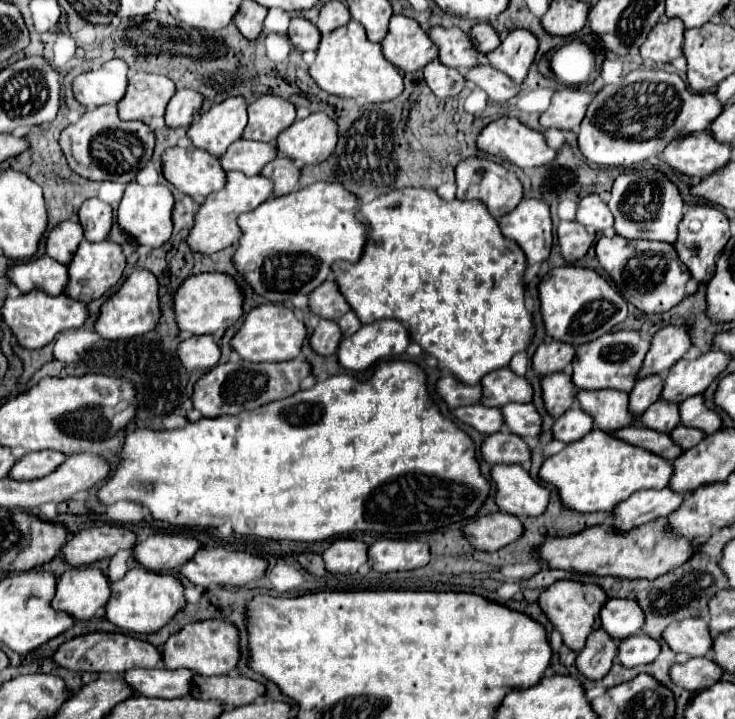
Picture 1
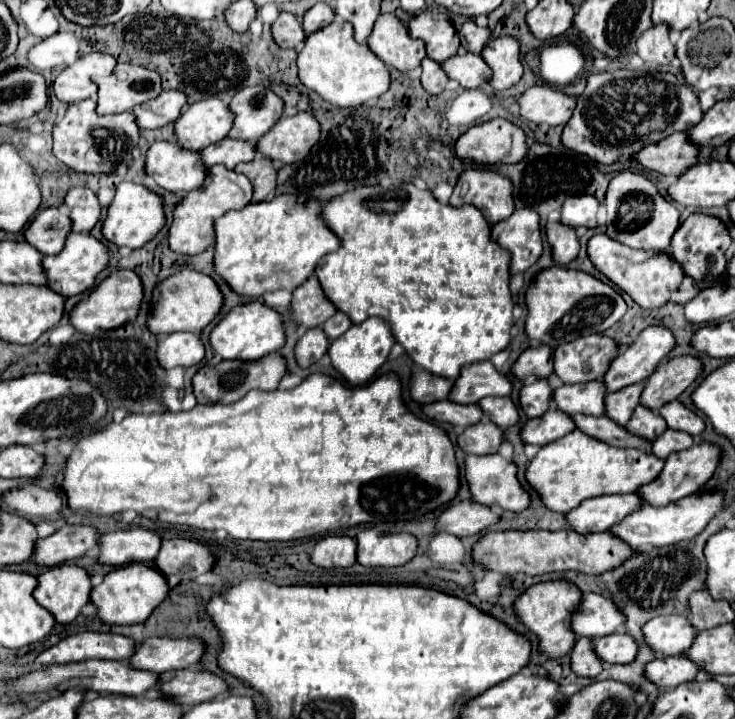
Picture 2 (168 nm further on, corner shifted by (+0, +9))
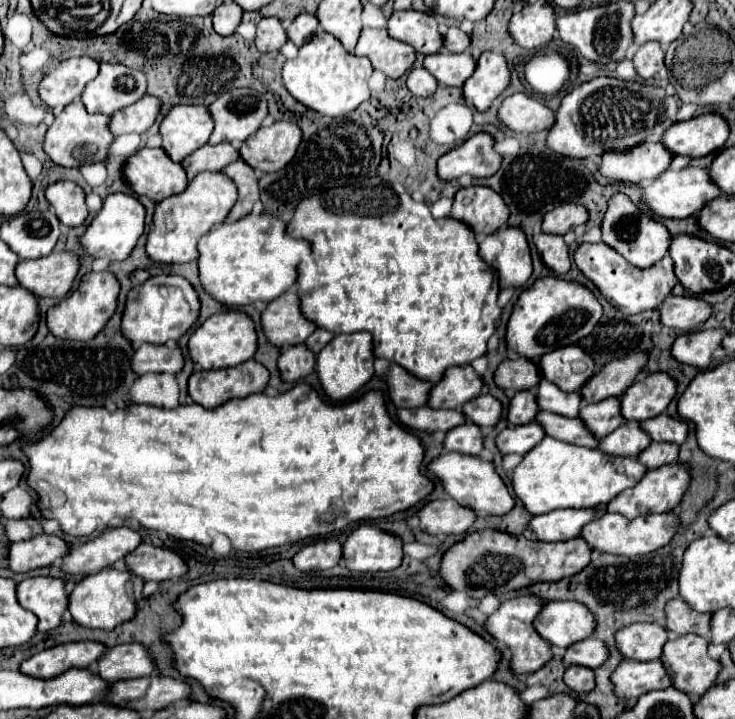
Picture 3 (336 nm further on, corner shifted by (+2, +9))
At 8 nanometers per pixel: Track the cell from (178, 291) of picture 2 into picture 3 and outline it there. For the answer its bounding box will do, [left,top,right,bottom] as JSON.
[121,275,199,345]

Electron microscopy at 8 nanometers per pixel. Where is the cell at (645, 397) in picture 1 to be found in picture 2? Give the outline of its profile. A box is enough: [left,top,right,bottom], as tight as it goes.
[607,381,645,425]

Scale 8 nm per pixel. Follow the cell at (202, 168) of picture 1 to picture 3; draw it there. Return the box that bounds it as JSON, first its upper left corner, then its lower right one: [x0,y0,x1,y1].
[123,147,187,203]

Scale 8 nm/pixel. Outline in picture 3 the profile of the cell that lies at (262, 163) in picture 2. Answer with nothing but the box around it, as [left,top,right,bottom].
[221,161,259,221]

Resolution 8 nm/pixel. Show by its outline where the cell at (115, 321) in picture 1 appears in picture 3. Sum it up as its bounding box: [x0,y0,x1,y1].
[47,271,119,341]

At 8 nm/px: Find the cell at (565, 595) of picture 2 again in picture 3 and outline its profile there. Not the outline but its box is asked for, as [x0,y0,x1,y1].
[487,597,551,675]

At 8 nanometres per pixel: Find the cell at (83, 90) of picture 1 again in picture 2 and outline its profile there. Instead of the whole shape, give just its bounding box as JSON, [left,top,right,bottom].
[53,53,117,103]

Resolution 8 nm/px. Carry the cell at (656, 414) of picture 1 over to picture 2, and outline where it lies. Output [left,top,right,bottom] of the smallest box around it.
[627,405,667,437]

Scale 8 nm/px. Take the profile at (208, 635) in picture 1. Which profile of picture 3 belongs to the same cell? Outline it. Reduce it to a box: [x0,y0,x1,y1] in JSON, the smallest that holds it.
[95,643,153,681]

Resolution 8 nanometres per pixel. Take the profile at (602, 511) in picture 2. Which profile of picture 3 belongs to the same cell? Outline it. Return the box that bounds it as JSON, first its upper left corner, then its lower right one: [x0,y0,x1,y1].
[527,509,597,541]

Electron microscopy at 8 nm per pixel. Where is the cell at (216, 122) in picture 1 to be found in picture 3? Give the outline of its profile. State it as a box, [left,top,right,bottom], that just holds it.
[159,105,213,163]

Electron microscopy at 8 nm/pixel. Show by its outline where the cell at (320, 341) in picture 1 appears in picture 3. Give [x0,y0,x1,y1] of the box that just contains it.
[279,345,315,383]

